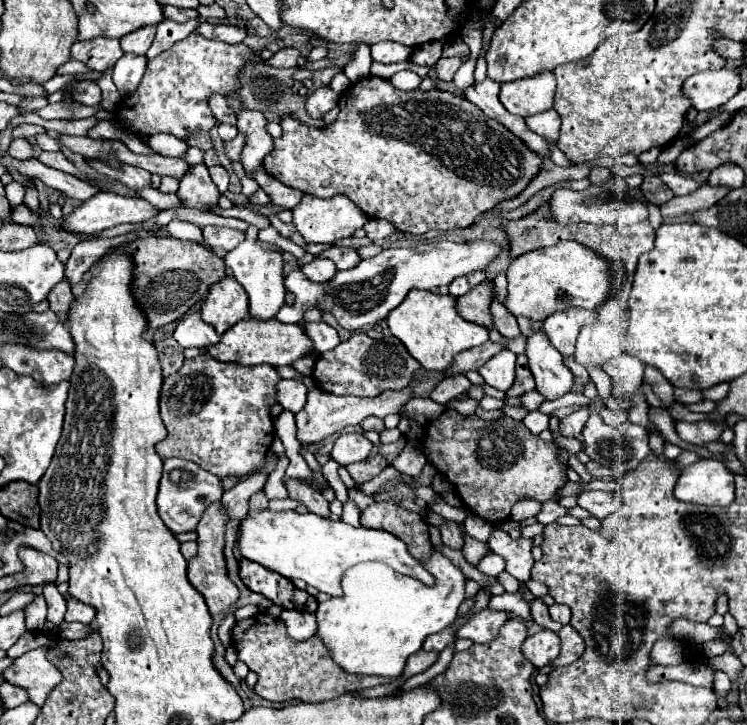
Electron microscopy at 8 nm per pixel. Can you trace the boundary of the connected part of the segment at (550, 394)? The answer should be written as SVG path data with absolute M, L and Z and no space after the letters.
M541 327L527 337L525 355L529 359L529 369L535 375L537 391L545 399L557 399L569 393L573 385L573 373L563 365L561 353L549 345L549 337Z

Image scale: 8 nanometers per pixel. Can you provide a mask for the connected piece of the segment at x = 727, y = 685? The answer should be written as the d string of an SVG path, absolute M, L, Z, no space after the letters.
M715 671L715 687L713 687L713 691L715 691L721 699L725 699L727 693L731 691L731 681L729 681L729 677L727 677L723 671Z

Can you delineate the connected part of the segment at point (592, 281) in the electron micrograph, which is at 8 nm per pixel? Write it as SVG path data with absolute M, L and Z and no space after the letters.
M561 241L555 247L537 249L517 257L507 271L509 293L505 307L513 315L525 315L531 321L545 321L545 317L565 311L571 307L595 311L603 301L607 301L615 287L625 281L625 273L619 265L613 265L605 257L589 251L577 241Z

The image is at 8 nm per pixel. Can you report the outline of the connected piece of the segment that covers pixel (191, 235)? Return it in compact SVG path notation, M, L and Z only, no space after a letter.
M173 219L169 225L167 225L167 231L171 233L171 237L175 239L183 239L183 241L195 241L195 243L203 243L203 237L201 237L201 227L197 227L195 223L187 223L187 221L179 221L179 219Z

